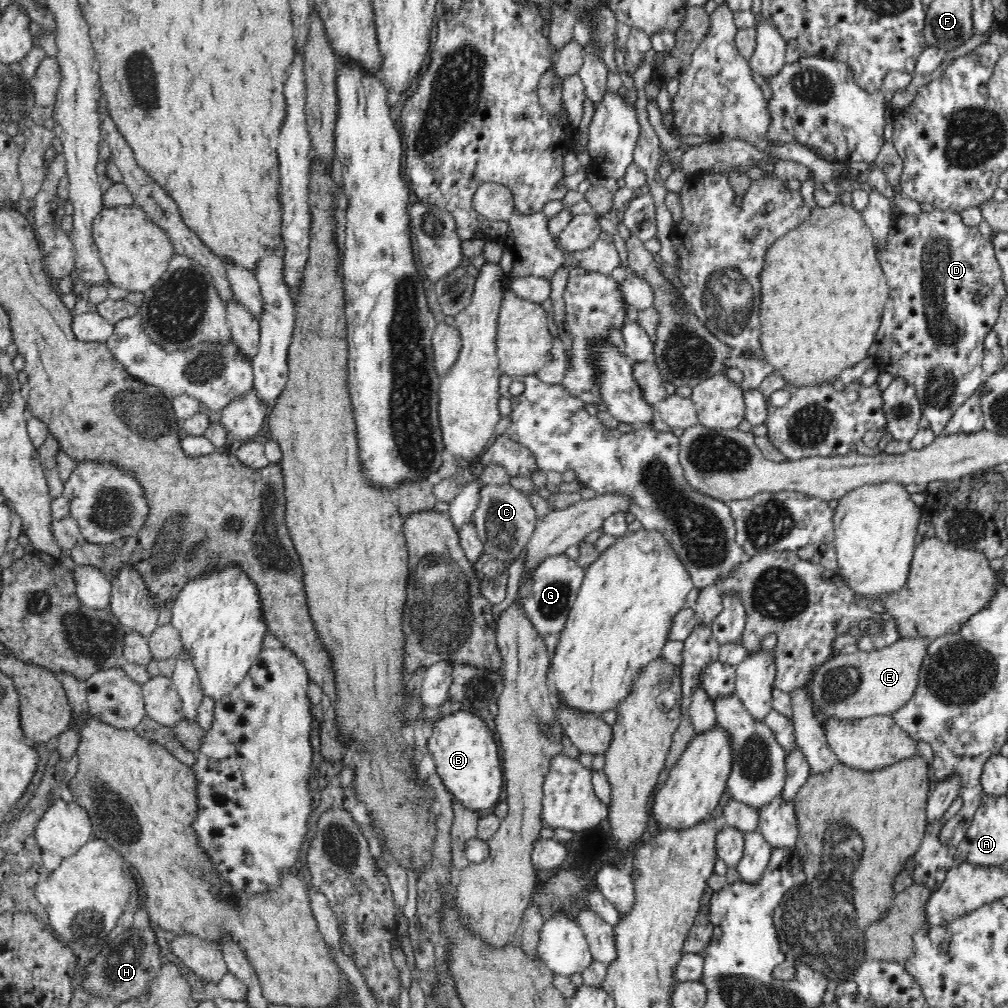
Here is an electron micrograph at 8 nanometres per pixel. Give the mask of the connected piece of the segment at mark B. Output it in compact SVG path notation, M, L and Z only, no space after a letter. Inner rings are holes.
M459 710L438 719L427 745L435 760L439 777L466 808L480 811L496 806L505 784L498 744L480 717L471 710Z

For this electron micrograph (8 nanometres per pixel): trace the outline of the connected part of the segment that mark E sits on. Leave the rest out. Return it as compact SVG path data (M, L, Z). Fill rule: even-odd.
M904 638L880 650L858 651L833 655L822 663L806 684L814 701L816 714L822 721L828 717L858 720L876 715L892 715L904 706L916 686L924 656L928 654L930 638Z

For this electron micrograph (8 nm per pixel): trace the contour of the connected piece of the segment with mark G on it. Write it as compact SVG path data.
M564 553L560 556L550 556L538 564L538 568L532 572L532 576L519 587L515 602L521 606L525 615L532 621L534 629L542 638L548 634L560 636L564 631L568 612L578 596L584 576L585 570L578 565L577 560L568 558Z

